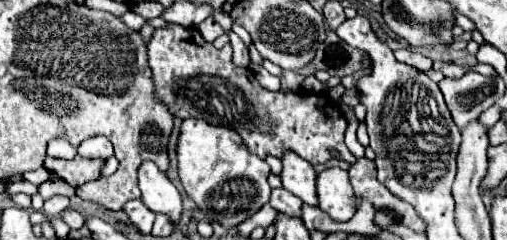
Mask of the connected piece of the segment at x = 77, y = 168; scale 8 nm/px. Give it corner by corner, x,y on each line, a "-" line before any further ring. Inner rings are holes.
46,156
44,160
44,168
48,172
58,174
64,182
68,182
74,188
82,186
84,182
100,178
102,166
104,166
104,160
88,160
82,156
76,156
74,160
60,160
60,158

